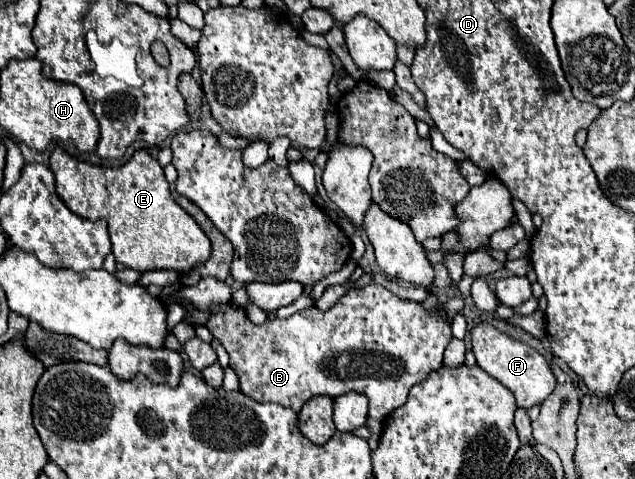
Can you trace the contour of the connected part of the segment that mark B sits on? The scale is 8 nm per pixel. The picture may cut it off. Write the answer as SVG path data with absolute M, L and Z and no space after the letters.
M370 283L366 287L362 287L360 291L348 291L332 309L328 311L320 311L316 307L308 307L304 311L298 311L294 313L290 319L272 319L272 321L266 321L262 327L256 327L252 325L252 321L246 317L244 309L232 305L232 303L226 303L226 305L220 305L216 309L210 311L210 321L206 323L206 327L210 329L210 333L224 345L224 349L228 351L230 355L230 365L234 367L234 371L238 373L240 377L240 391L258 401L258 403L280 403L284 407L290 407L294 409L296 413L302 409L302 405L310 399L310 397L316 397L316 395L328 395L328 397L338 397L338 395L344 395L348 391L358 391L358 393L364 393L368 399L370 399L370 409L368 409L368 417L370 419L376 419L376 421L384 421L384 417L388 417L394 409L402 407L406 403L406 397L408 397L408 391L420 383L422 379L428 377L428 373L436 371L438 367L442 367L442 353L444 349L448 347L450 339L452 339L452 321L440 311L440 309L424 309L422 303L416 303L416 301L408 301L408 299L400 299L396 297L394 293L390 293L386 287L378 285L378 283Z

